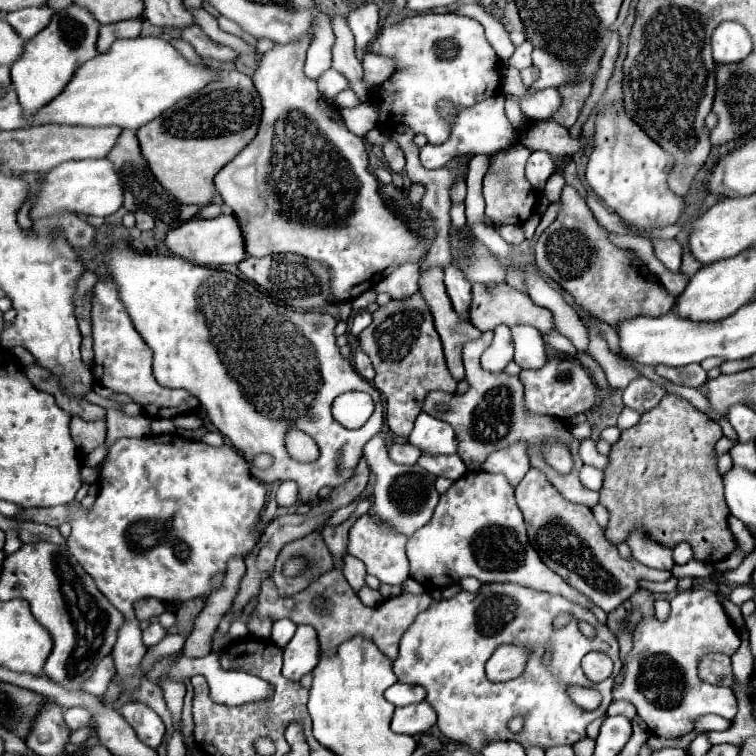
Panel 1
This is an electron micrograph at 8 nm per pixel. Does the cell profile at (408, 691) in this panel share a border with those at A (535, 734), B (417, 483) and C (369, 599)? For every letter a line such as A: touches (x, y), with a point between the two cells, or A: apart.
A: touches (415, 684)
B: apart
C: apart

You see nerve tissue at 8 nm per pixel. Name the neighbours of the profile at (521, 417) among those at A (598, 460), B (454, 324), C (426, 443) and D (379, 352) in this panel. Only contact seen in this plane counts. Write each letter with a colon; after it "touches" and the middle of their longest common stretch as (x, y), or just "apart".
A: touches (579, 455)
B: touches (461, 355)
C: touches (448, 423)
D: touches (435, 390)

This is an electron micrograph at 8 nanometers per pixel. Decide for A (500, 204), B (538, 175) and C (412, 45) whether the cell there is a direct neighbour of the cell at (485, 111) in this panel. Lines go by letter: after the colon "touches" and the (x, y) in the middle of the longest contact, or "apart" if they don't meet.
A: touches (502, 149)
B: apart
C: touches (455, 107)

